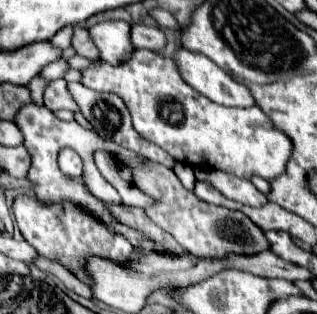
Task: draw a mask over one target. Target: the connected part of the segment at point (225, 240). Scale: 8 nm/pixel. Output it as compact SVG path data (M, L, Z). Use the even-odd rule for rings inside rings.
M152 163L146 169L132 169L134 173L134 185L142 189L144 193L158 199L158 205L146 209L148 217L160 225L164 231L176 237L176 241L192 255L198 257L222 257L226 253L240 253L240 255L252 255L258 251L268 249L268 241L264 237L264 231L256 227L244 213L230 211L220 205L206 203L194 195L194 191L188 191L182 187L180 179L174 175L172 169Z

